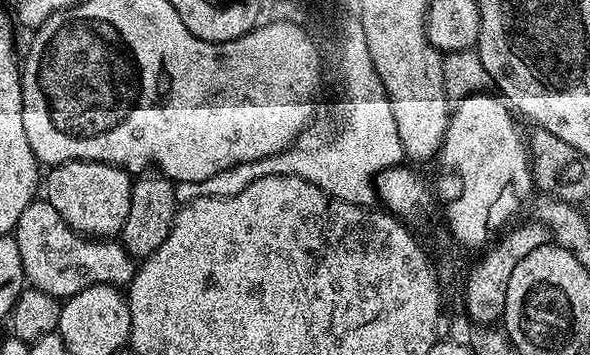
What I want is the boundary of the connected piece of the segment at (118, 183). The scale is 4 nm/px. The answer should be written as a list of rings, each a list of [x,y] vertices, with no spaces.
[[[66,161],[47,173],[44,199],[60,211],[70,229],[87,239],[110,239],[121,234],[124,219],[128,219],[128,203],[132,203],[131,174],[103,161]]]

